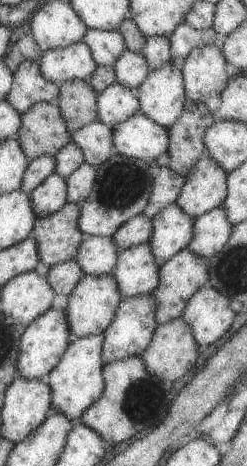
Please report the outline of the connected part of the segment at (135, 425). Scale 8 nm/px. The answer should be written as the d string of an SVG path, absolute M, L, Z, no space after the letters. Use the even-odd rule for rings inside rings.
M131 356L109 361L103 364L101 377L103 393L97 401L81 412L77 422L95 431L108 445L131 439L139 431L155 427L165 417L167 405L171 403L171 383L169 380L163 381L157 379L155 375L149 375L143 367L141 357Z

